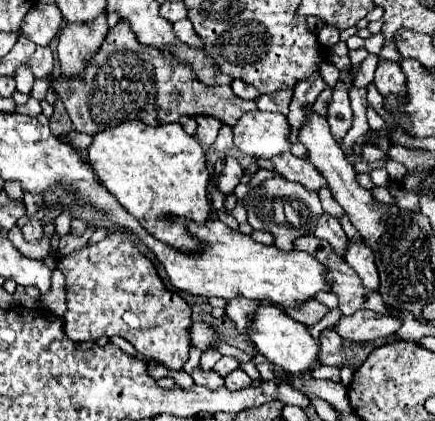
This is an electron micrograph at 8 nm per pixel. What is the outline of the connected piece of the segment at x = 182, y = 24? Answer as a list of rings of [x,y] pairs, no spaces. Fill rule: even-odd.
[[[180,20],[174,24],[174,34],[176,34],[176,40],[190,46],[190,48],[200,48],[202,42],[198,38],[198,34],[194,32],[192,28],[192,22],[190,20]]]

